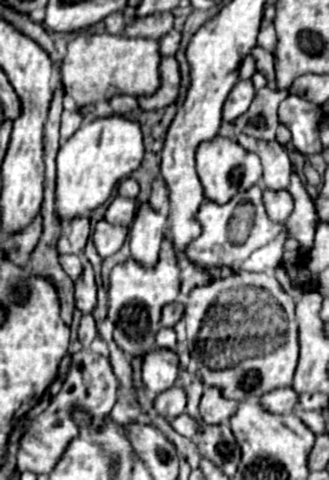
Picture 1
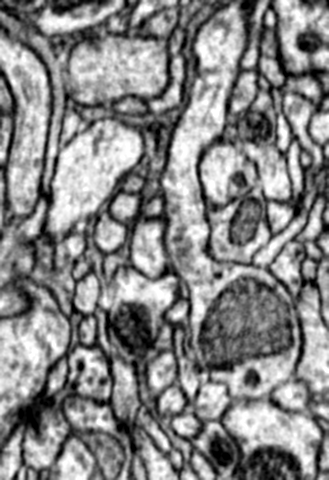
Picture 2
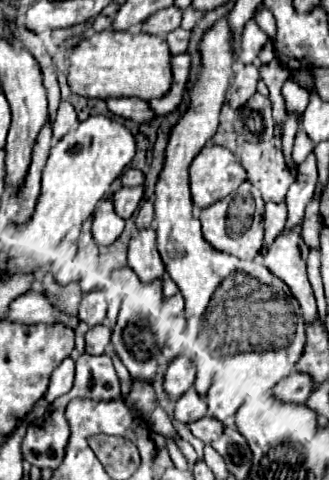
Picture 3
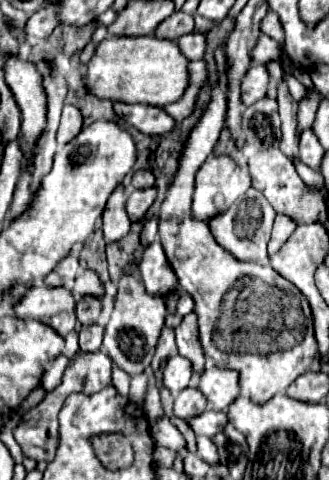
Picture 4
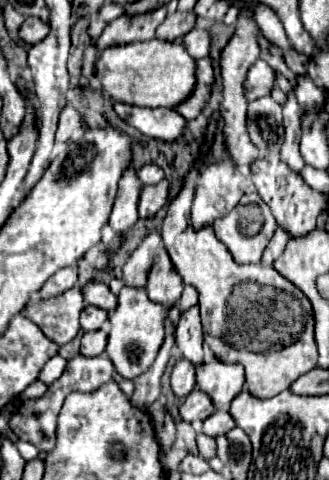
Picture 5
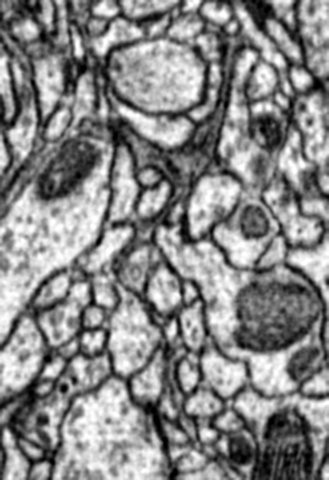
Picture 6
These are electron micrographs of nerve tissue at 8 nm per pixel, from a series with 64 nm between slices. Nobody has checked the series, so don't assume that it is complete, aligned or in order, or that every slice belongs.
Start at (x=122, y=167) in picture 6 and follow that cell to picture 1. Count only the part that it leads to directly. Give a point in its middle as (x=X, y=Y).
(x=109, y=239)

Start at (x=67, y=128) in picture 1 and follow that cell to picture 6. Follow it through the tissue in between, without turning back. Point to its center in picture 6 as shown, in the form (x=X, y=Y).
(x=58, y=123)

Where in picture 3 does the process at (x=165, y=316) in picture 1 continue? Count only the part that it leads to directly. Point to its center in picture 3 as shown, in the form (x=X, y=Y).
(x=175, y=306)

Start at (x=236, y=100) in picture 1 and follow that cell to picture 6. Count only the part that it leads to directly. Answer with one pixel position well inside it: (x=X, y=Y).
(x=265, y=80)

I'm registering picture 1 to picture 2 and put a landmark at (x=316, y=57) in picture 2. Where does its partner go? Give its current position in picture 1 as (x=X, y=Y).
(x=317, y=60)

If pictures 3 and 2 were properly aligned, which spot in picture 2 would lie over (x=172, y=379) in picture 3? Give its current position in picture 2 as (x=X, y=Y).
(x=162, y=374)

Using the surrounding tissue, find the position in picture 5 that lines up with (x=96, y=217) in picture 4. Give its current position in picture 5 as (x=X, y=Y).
(x=102, y=216)

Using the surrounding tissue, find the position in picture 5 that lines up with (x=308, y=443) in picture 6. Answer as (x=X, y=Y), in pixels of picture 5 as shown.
(x=307, y=438)

